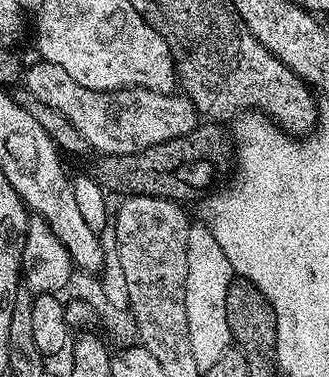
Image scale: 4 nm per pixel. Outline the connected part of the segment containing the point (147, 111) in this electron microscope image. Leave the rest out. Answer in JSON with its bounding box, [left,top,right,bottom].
[24,60,200,155]

